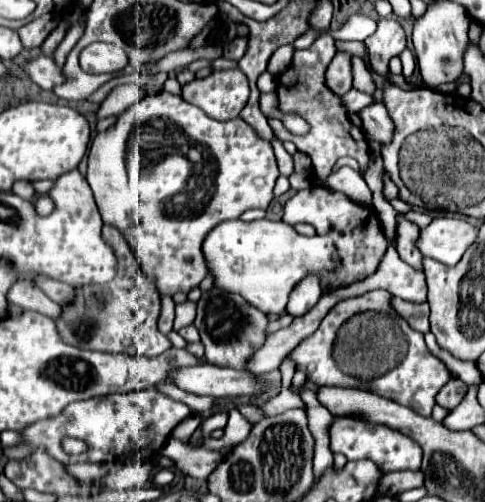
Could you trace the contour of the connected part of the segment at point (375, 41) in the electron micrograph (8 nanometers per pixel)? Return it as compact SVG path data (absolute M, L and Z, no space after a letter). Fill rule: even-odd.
M384 18L378 22L378 30L364 40L368 48L368 64L370 68L386 78L388 72L388 60L392 56L398 56L406 48L406 34L398 20Z

